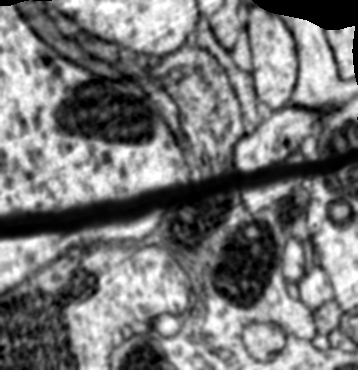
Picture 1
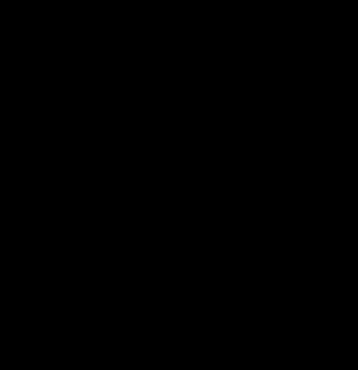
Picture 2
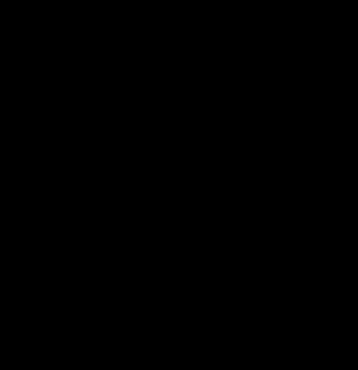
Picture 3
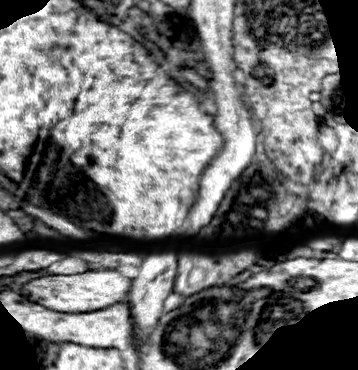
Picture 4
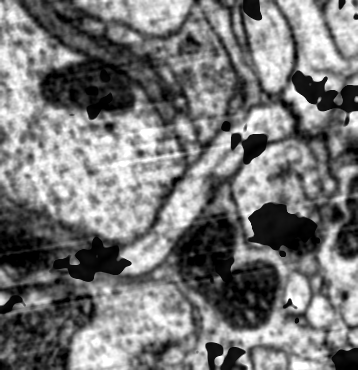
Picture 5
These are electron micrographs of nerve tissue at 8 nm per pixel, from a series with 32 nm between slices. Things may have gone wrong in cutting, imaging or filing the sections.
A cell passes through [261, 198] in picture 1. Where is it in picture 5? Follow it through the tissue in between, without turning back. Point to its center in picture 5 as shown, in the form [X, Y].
[276, 190]

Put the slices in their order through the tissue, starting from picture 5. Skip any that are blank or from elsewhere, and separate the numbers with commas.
5, 1, 4

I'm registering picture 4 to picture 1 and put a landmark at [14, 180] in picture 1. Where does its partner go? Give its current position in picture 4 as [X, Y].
[68, 54]

